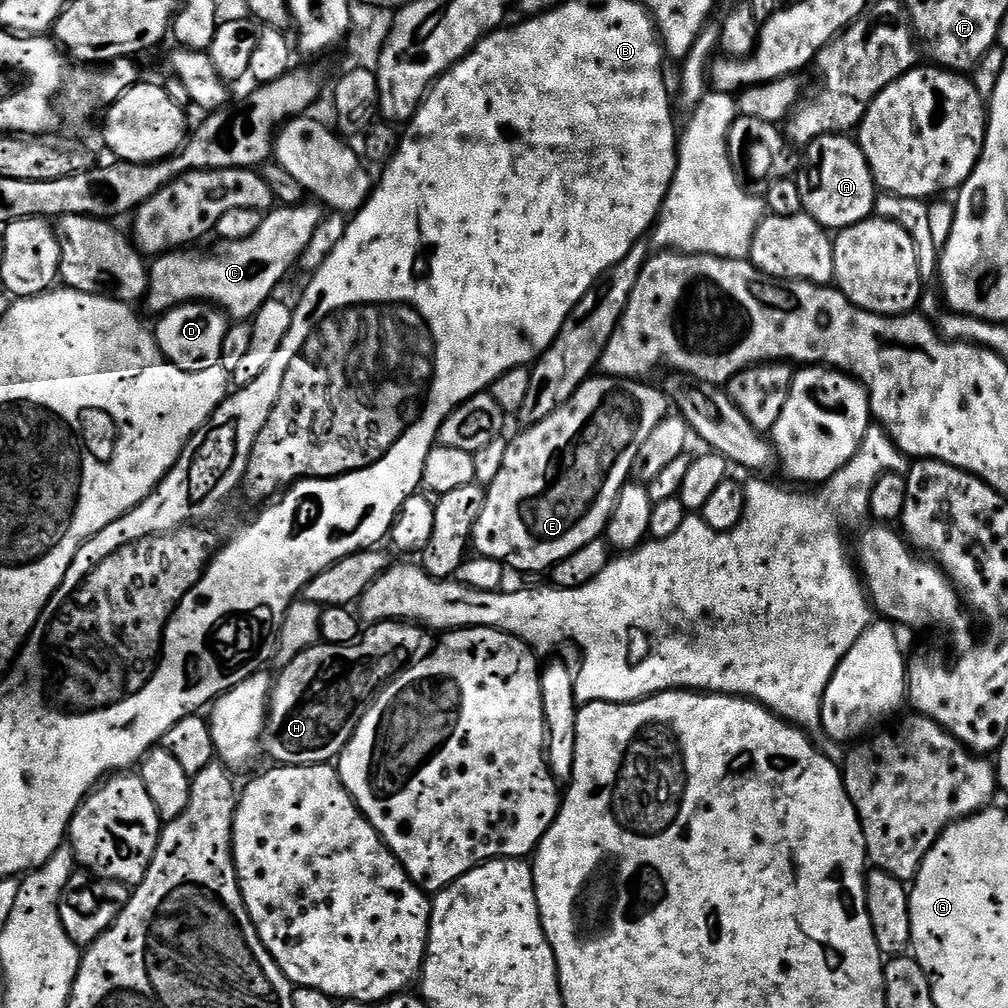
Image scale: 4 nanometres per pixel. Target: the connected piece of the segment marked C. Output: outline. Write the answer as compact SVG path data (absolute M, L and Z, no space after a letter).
M316 202L276 206L250 238L217 243L213 252L169 250L151 261L146 305L155 314L163 314L180 304L203 302L223 310L233 321L251 321L264 303L277 295L276 287L288 271L299 265L321 219L322 208Z

